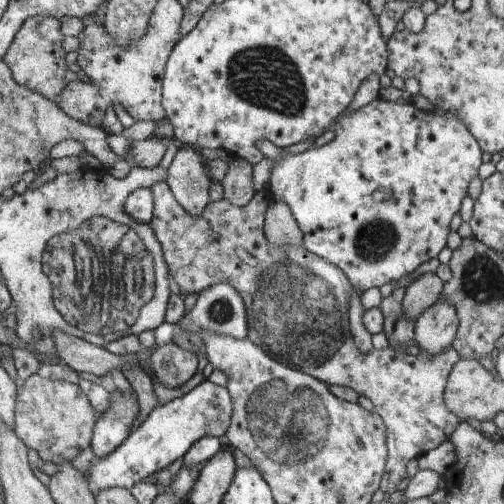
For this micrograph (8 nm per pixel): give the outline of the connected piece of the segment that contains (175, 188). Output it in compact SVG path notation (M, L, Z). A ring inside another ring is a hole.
M181 146L168 168L166 181L177 201L191 215L202 216L208 208L208 190L210 178L206 174L206 166L202 158L194 152L192 146Z

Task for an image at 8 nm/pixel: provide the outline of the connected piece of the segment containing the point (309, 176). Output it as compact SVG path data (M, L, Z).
M378 98L352 114L344 114L343 118L335 123L335 137L324 146L310 148L299 154L284 154L284 150L272 144L270 140L256 142L256 147L262 152L262 155L272 160L272 170L266 188L270 190L275 201L282 200L288 204L294 220L303 232L303 245L310 253L341 267L348 275L351 285L362 293L370 288L380 288L384 284L402 280L404 276L412 274L420 264L436 258L446 248L446 238L450 234L450 222L460 212L460 204L468 194L470 180L478 176L483 152L480 150L481 146L478 146L473 133L465 126L461 118L456 118L452 112L444 111L444 115L437 112L425 112L425 109L416 106L415 102L402 104L402 102L390 102Z

